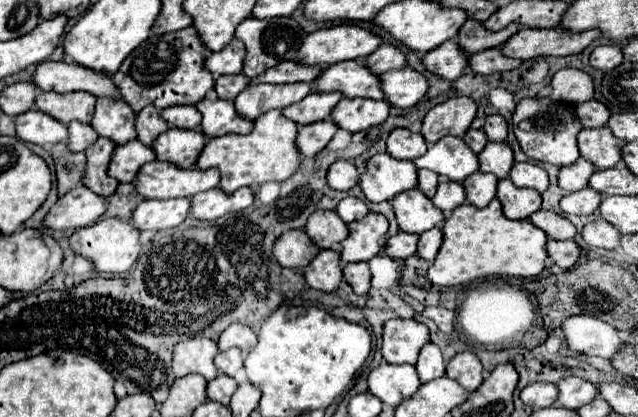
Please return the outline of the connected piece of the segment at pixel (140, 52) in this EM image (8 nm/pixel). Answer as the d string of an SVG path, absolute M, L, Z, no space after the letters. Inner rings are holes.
M194 26L162 36L150 36L122 62L122 68L114 74L114 82L122 92L122 100L136 112L148 104L158 110L172 104L198 104L216 84L214 76L204 66L206 52L208 48Z

